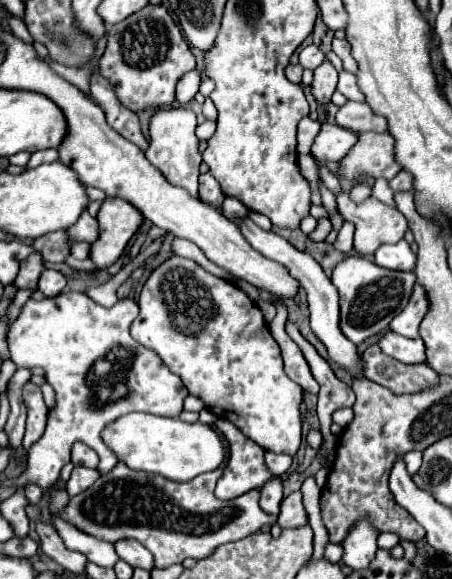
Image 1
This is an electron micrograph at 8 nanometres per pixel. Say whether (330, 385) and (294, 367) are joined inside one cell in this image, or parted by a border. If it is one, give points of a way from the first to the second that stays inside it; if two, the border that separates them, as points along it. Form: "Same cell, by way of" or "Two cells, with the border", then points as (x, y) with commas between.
Two cells, with the border (288, 321), (285, 323), (285, 331), (303, 352), (313, 377), (319, 383), (318, 395)

